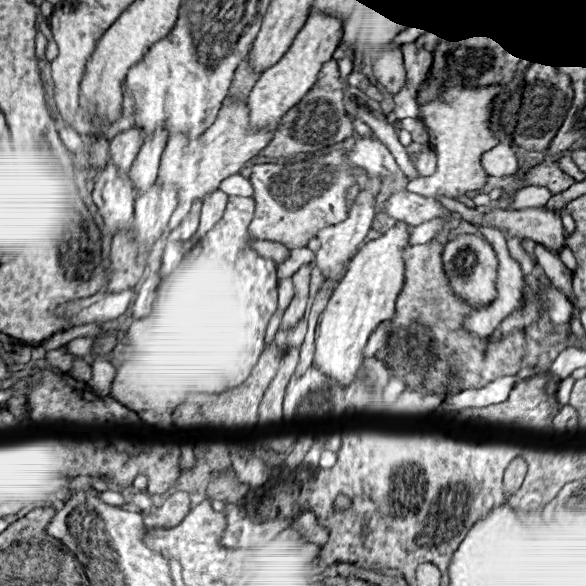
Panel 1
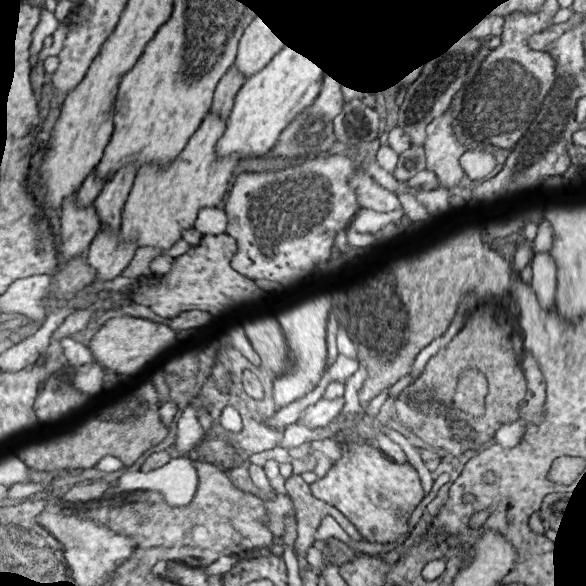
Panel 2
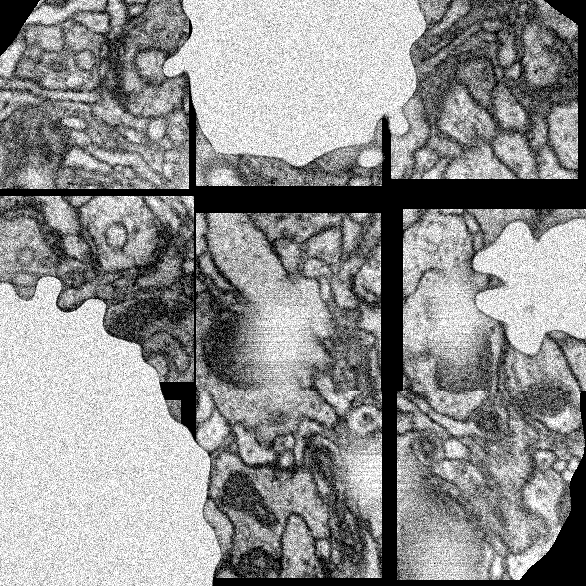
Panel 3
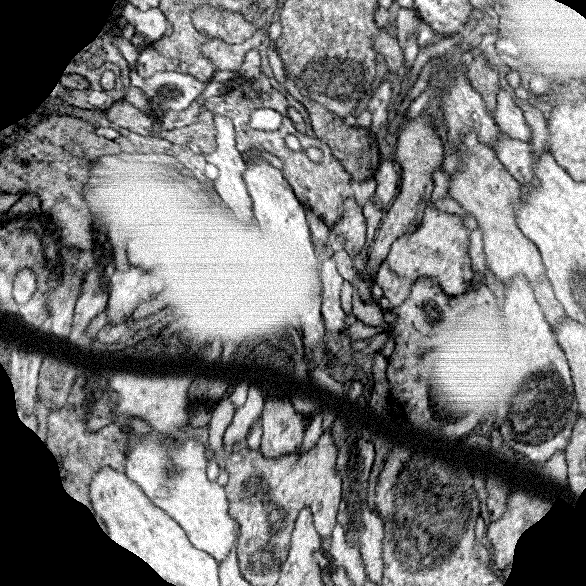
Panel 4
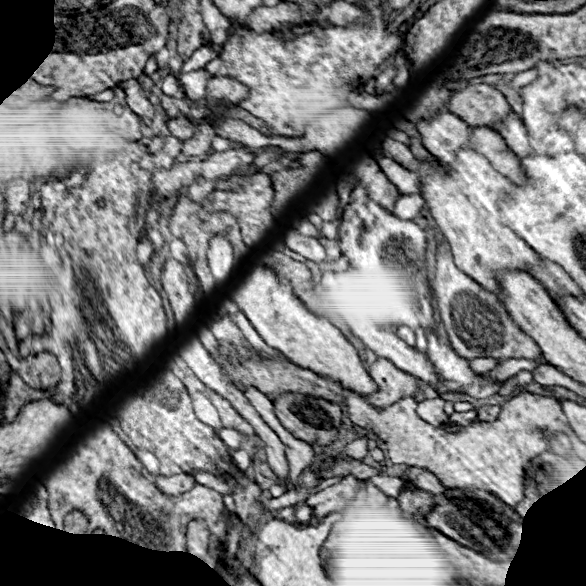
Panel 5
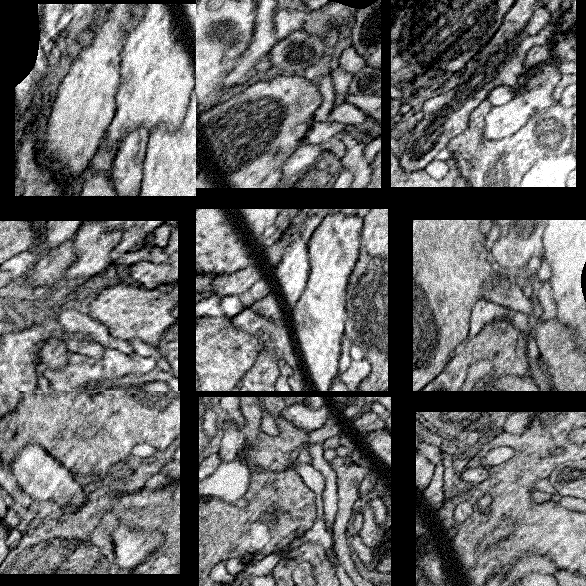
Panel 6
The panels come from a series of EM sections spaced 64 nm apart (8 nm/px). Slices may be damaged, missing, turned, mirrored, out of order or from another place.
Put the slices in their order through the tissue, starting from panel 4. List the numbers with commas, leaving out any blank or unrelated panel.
4, 3, 6, 2, 1, 5

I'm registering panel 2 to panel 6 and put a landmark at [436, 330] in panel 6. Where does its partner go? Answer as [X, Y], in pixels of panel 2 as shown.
[408, 321]

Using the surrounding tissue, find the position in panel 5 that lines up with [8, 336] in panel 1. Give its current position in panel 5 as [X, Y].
[425, 16]

